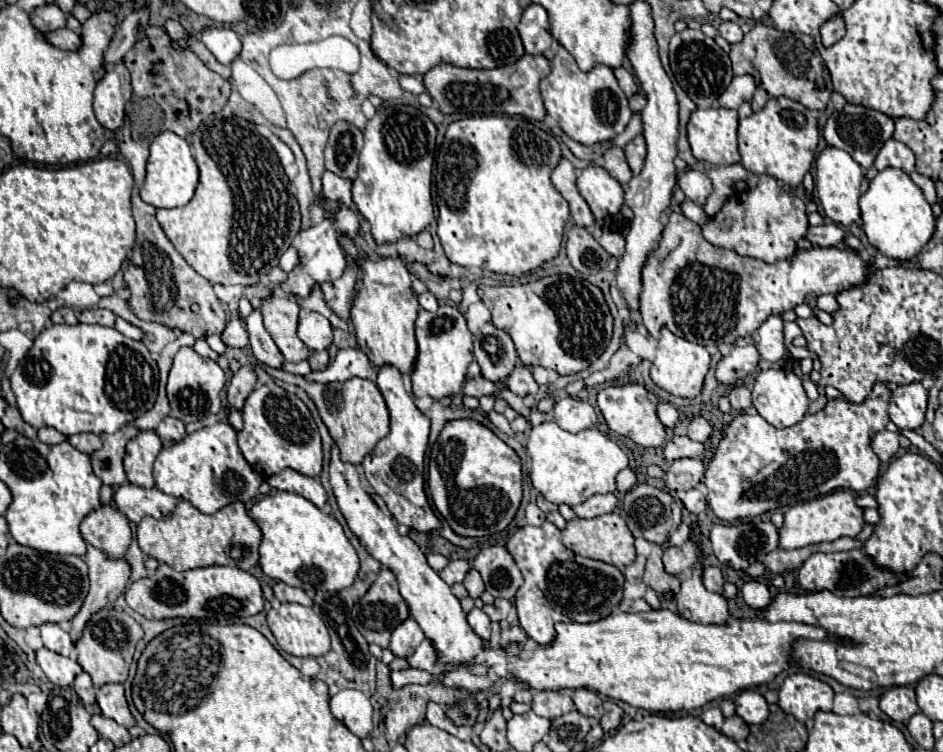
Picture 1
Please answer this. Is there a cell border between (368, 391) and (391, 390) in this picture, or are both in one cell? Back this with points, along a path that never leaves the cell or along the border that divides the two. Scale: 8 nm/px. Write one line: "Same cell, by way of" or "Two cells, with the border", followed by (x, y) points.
Two cells, with the border (360, 465), (364, 458), (376, 447), (376, 444), (390, 433), (388, 407), (375, 380)

